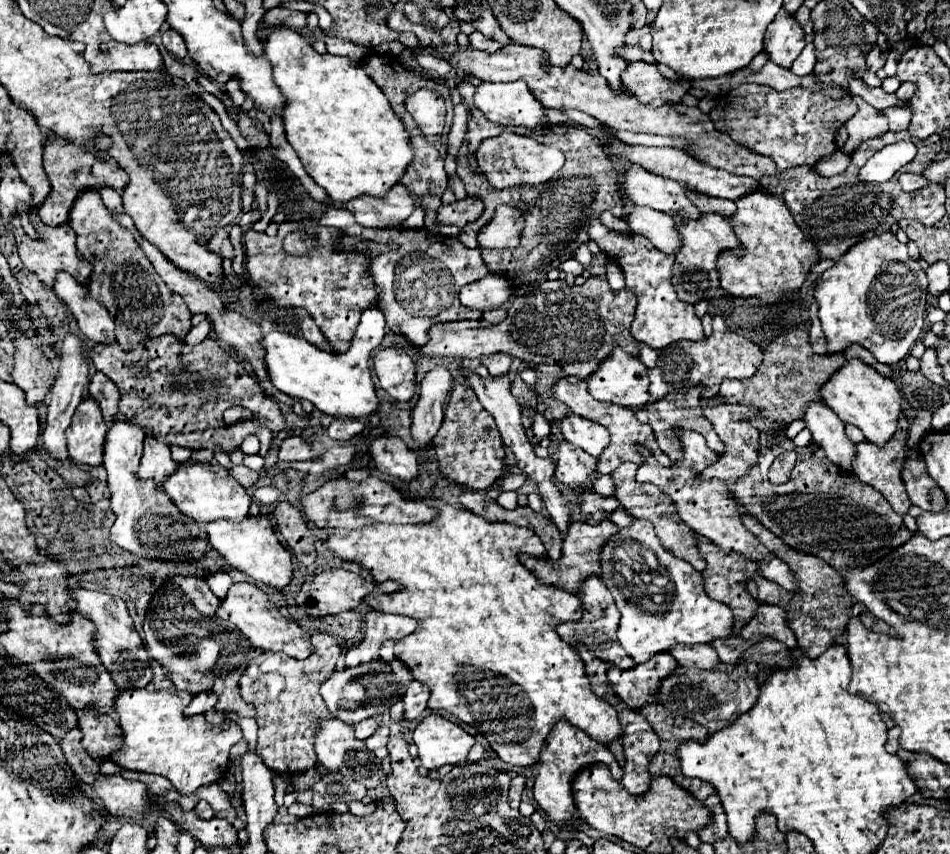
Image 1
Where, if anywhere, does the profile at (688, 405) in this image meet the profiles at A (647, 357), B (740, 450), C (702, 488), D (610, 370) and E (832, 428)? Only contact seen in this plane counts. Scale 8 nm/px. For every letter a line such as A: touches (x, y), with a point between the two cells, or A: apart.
A: apart
B: touches (714, 429)
C: touches (696, 432)
D: touches (643, 406)
E: apart

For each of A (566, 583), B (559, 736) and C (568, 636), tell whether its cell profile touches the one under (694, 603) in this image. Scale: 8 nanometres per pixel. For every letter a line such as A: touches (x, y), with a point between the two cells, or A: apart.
A: touches (600, 549)
B: apart
C: touches (619, 619)

